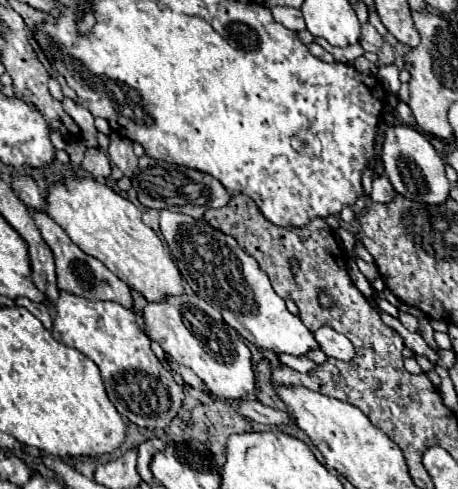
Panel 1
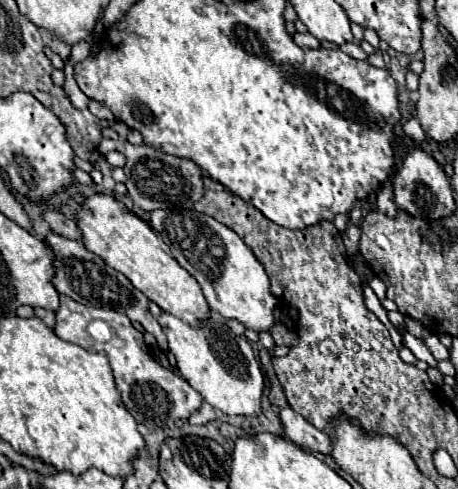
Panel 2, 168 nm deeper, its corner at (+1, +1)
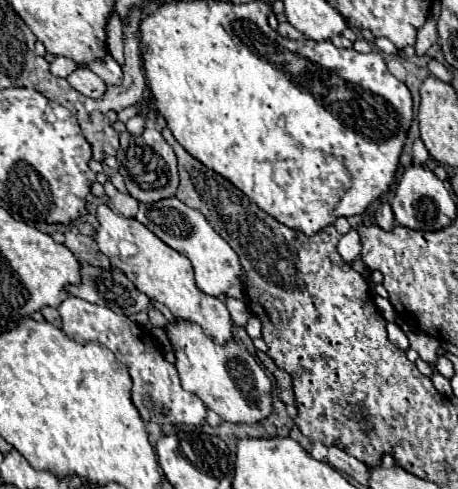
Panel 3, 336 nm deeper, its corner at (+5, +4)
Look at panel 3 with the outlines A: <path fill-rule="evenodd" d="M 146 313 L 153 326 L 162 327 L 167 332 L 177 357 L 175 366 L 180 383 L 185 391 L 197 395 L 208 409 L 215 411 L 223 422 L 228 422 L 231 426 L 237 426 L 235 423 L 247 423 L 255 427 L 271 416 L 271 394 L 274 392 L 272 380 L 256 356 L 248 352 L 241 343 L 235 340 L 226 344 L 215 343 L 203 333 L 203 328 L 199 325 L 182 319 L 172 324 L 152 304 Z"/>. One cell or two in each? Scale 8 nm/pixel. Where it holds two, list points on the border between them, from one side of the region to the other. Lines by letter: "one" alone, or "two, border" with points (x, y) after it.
A: one

